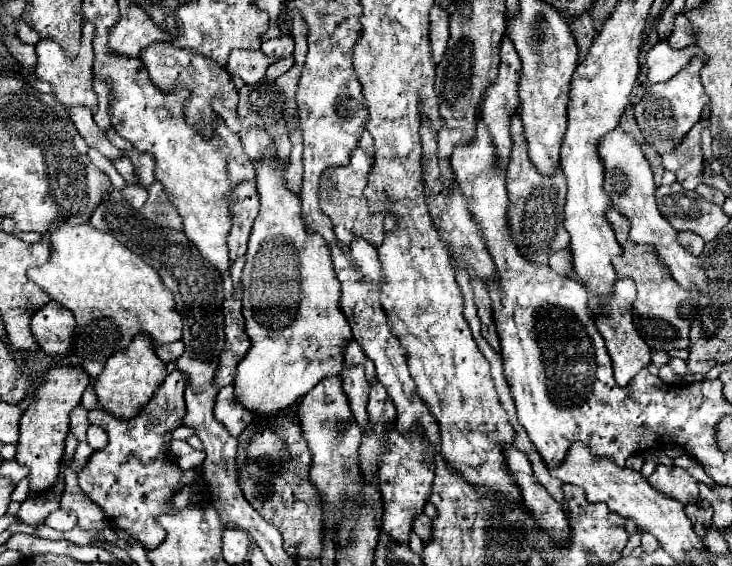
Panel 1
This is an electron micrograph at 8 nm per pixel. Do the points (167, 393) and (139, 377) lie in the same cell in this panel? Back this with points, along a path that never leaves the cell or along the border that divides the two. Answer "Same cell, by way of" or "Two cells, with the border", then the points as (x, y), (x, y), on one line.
Two cells, with the border (132, 419), (142, 411), (142, 408), (146, 407), (146, 404), (150, 403), (150, 400), (153, 400), (154, 394), (158, 391), (167, 375)

